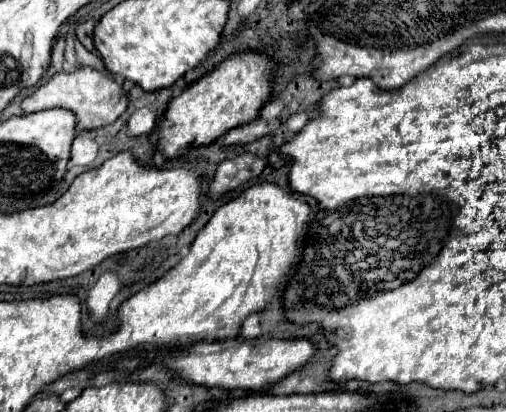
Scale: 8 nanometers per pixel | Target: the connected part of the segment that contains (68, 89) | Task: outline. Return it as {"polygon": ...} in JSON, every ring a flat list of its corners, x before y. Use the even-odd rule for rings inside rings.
{"polygon":[[81,66,71,74,57,72,49,82,39,86,31,96,27,96,21,102,23,114,33,114,33,112,51,110,51,108,71,110,77,118,77,130,89,132,89,130,95,130,95,128,115,122,127,108,127,96,123,92,121,84,111,74,101,74,95,68]]}

